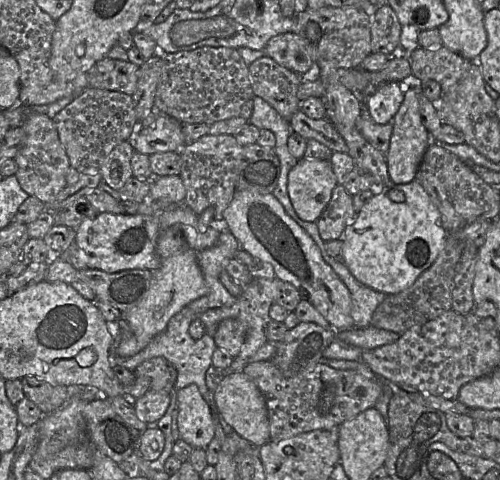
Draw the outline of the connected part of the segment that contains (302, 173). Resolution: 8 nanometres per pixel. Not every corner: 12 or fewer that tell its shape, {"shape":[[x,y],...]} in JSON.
{"shape":[[298,160],[288,194],[316,222],[338,184],[329,160]]}

